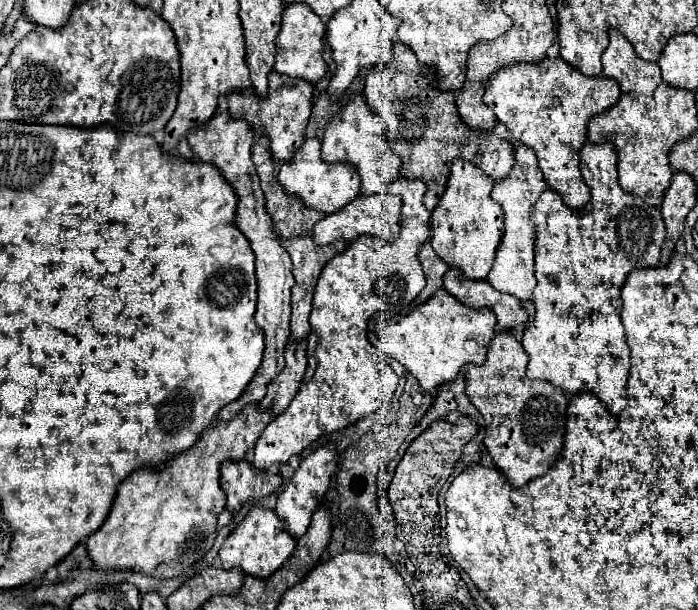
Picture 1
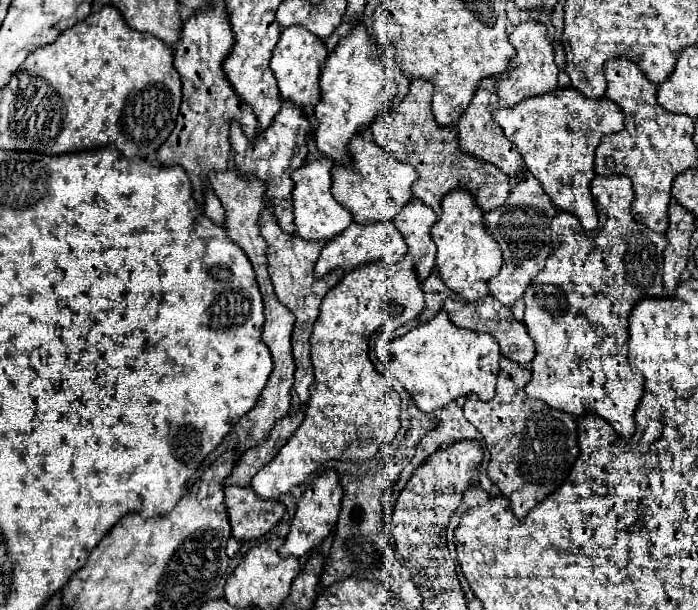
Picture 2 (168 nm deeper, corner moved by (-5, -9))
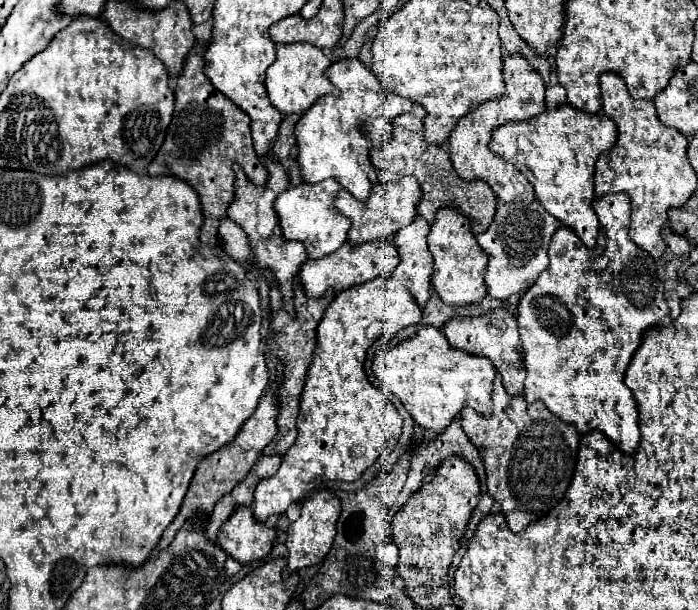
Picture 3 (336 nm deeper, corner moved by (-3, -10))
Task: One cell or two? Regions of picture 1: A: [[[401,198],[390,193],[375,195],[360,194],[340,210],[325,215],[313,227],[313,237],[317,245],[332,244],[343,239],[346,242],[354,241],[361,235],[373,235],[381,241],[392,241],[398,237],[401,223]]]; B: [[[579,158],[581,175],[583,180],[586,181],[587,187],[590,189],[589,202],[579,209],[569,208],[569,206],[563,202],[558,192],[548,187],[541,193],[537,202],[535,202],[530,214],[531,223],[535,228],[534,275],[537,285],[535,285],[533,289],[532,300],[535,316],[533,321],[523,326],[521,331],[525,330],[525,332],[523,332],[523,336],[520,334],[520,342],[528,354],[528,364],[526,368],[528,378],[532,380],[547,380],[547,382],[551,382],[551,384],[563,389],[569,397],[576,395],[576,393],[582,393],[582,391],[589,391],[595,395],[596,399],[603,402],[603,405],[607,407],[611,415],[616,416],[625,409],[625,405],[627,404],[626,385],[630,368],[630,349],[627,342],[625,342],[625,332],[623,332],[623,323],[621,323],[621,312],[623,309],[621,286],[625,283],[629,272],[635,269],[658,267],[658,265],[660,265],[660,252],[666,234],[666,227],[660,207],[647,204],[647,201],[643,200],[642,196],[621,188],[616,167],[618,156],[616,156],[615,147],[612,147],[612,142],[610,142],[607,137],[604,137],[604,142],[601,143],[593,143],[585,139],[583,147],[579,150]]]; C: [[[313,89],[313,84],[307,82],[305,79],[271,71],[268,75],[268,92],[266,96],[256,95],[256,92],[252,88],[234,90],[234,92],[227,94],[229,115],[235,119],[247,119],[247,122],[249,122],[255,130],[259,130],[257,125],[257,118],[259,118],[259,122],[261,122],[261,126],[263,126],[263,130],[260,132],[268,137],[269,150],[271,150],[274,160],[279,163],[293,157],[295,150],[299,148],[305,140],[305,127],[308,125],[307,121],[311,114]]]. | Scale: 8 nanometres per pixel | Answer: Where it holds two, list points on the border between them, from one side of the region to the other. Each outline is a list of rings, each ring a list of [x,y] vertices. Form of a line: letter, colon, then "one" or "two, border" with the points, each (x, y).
A: one
B: one
C: one

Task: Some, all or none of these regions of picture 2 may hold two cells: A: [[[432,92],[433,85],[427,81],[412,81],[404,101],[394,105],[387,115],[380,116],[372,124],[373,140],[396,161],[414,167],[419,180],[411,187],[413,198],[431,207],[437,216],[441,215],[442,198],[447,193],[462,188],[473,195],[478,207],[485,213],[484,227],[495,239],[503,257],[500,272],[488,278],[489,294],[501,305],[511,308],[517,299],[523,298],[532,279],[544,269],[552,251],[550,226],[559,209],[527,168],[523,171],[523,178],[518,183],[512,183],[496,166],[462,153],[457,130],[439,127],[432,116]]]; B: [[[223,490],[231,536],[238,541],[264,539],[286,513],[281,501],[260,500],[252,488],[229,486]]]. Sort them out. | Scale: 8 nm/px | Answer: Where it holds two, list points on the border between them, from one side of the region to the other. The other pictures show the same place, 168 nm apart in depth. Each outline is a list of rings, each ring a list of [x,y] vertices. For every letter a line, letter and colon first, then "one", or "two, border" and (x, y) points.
A: two, border (512, 183), (503, 203), (485, 214)
B: one

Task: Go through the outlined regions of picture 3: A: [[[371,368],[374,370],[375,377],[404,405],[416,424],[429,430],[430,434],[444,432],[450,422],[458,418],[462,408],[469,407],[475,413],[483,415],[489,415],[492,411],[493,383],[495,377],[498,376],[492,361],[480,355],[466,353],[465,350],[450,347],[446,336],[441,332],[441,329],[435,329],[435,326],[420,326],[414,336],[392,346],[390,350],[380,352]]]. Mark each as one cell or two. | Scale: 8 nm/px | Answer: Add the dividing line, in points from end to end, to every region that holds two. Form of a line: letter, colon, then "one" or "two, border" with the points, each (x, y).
A: one

